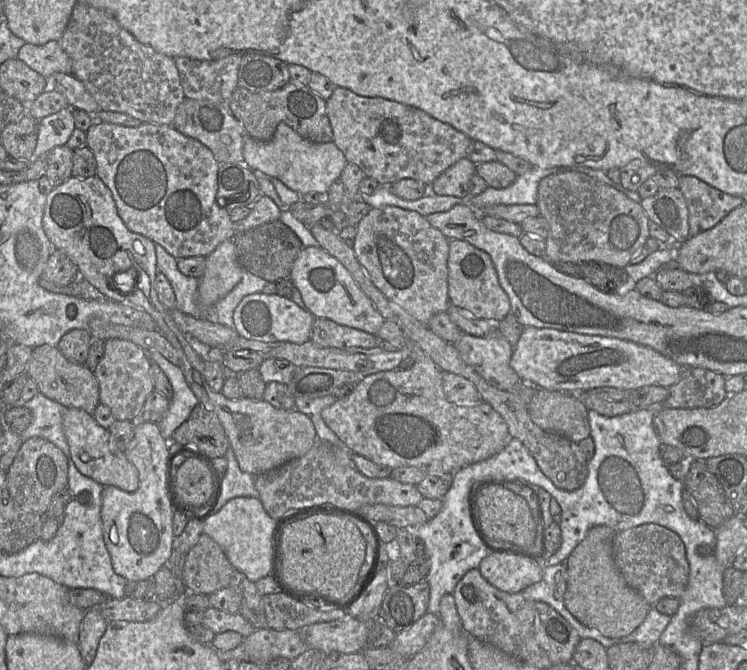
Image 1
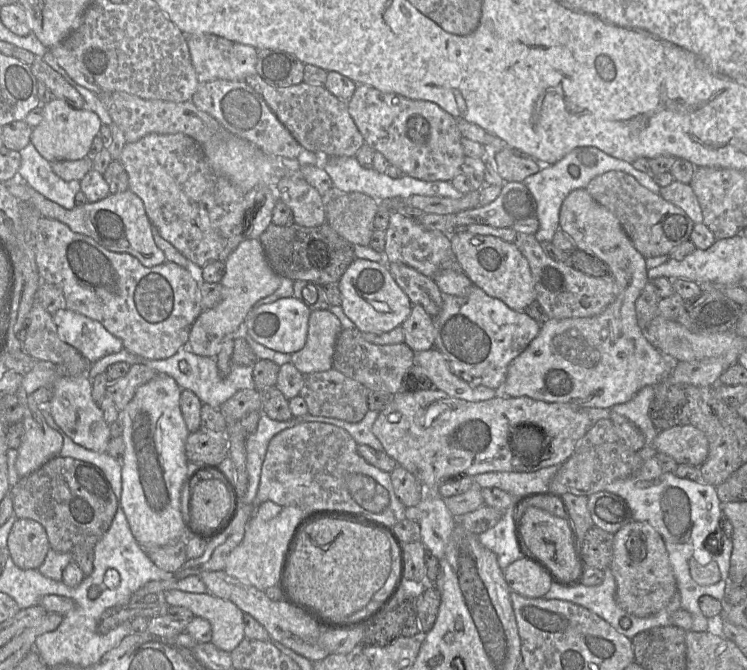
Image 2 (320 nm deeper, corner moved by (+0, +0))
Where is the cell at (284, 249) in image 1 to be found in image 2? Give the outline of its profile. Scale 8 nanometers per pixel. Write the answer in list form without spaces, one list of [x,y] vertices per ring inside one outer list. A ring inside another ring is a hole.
[[[327,223],[316,227],[270,224],[260,235],[259,241],[271,269],[279,277],[293,281],[310,281],[321,286],[338,284],[347,268],[356,259],[354,246]]]

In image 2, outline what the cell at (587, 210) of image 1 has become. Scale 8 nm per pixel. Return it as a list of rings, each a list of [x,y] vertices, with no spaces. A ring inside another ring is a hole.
[[[619,170],[593,178],[586,190],[599,204],[619,220],[634,247],[645,257],[669,255],[683,242],[689,241],[695,223],[678,206],[641,185],[632,175]]]

